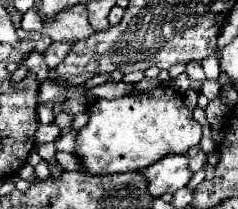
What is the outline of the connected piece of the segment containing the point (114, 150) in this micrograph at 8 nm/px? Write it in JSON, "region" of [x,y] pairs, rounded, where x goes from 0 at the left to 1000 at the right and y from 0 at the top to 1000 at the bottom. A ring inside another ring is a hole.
{"region":[[[651,416],[618,445],[559,435],[492,474],[399,474],[374,493],[366,550],[374,579],[324,636],[307,732],[382,837],[592,818],[693,742],[777,742],[845,675],[845,598],[811,569],[811,531],[786,522],[761,445],[710,416]]]}

